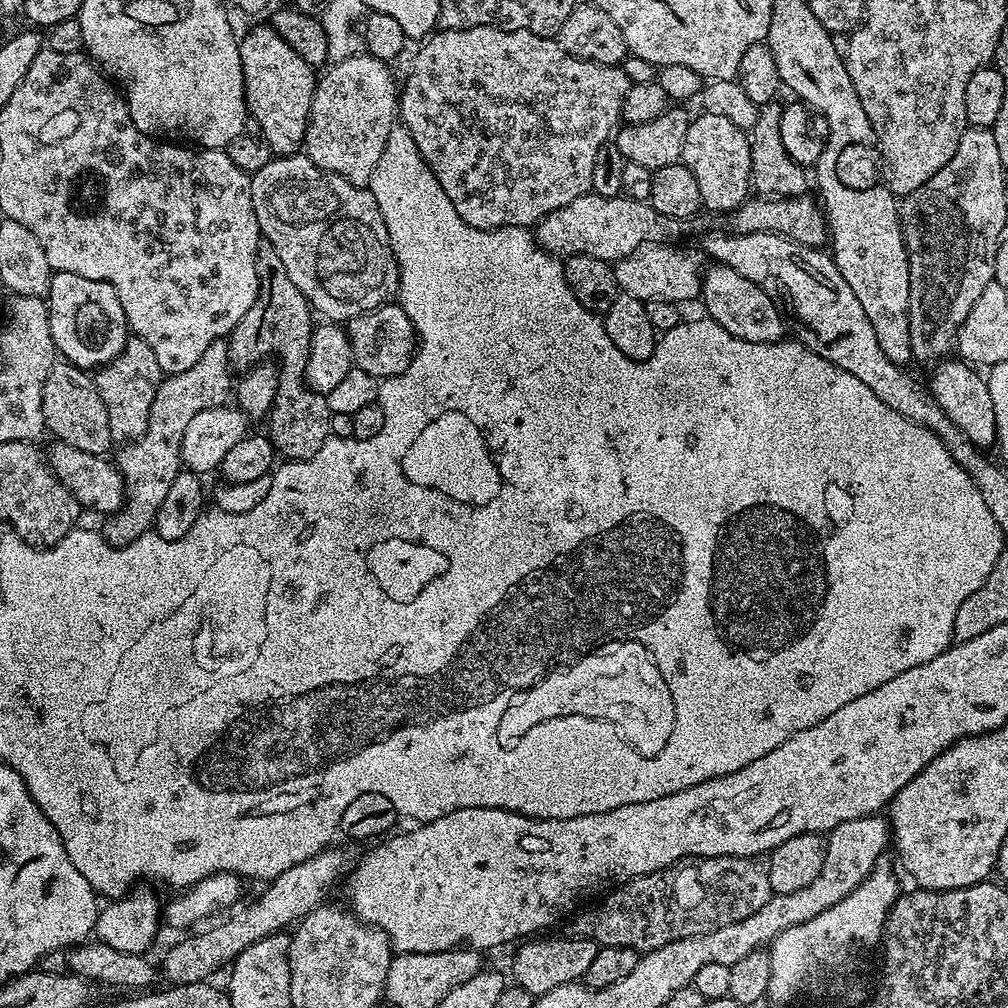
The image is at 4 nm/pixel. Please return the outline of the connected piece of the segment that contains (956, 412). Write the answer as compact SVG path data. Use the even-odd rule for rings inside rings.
M945 358L931 369L932 381L927 381L926 387L932 396L942 406L944 413L966 434L966 438L977 448L988 450L998 440L996 430L996 415L994 414L994 402L990 398L988 381L983 375L979 376L973 365L959 358Z

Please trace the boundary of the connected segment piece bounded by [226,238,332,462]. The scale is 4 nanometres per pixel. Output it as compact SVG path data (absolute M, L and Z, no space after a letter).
M263 238L255 256L255 270L258 274L258 298L254 298L254 306L242 314L242 322L238 322L232 335L227 337L228 359L233 369L247 370L265 363L272 355L280 356L280 385L276 390L276 402L272 405L266 432L273 448L281 457L285 456L285 461L307 462L311 456L318 454L318 450L322 450L322 442L328 440L332 416L327 395L312 391L304 378L312 341L314 309L302 290L290 282L278 252Z

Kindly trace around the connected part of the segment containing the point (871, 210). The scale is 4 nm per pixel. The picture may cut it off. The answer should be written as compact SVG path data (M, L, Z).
M832 146L825 147L814 171L814 188L820 191L818 200L828 222L830 255L850 290L854 290L858 302L862 302L862 310L866 318L870 318L870 326L874 326L878 346L882 346L886 358L901 366L911 365L913 358L908 329L910 266L900 229L897 197L880 196L880 192L848 192L838 167L837 149L835 152Z

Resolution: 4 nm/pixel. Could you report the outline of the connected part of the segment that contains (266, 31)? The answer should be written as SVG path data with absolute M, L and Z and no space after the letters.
M267 23L249 30L245 36L239 37L240 57L242 58L242 74L244 75L244 100L248 104L249 117L254 121L259 135L268 143L273 156L294 156L304 147L304 135L308 125L310 106L314 98L314 90L318 79L317 73L302 58L298 58L298 50L294 46L282 42L278 34Z

